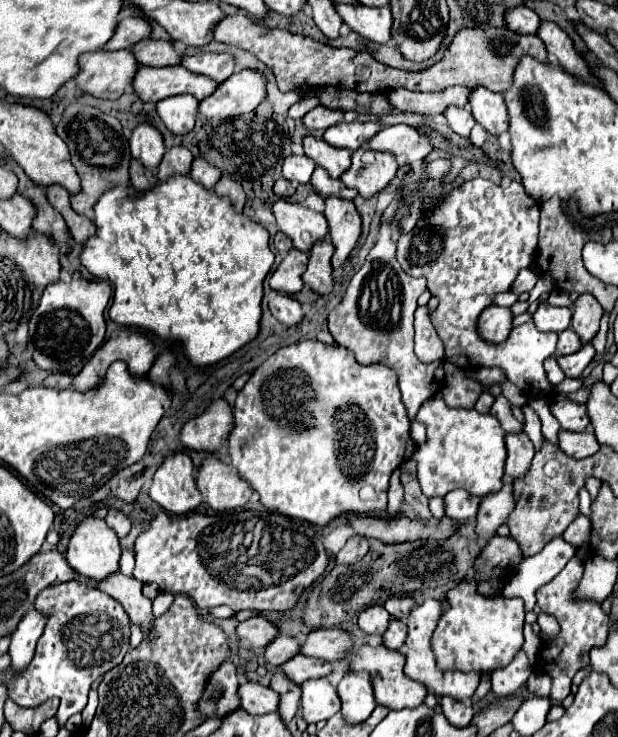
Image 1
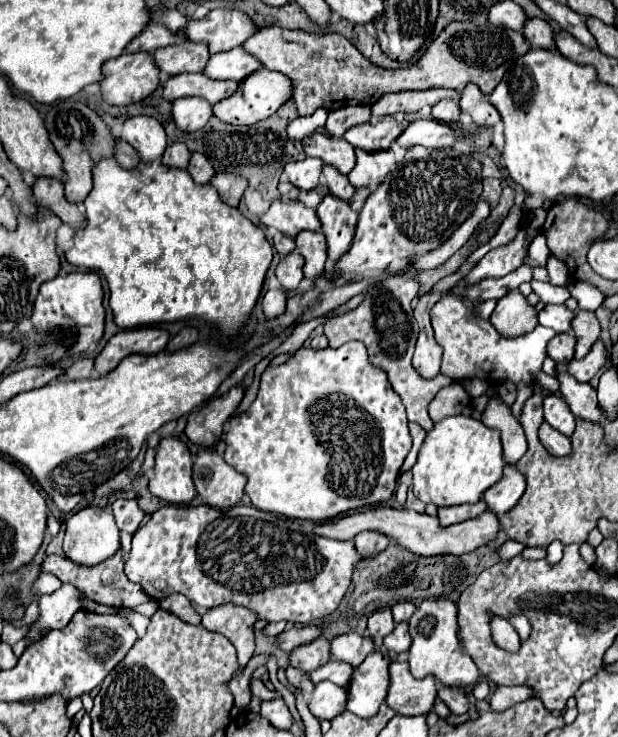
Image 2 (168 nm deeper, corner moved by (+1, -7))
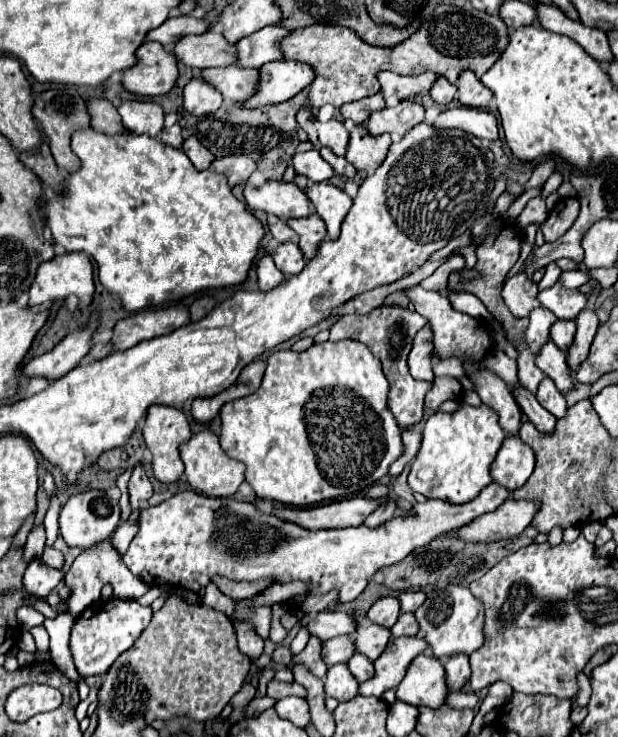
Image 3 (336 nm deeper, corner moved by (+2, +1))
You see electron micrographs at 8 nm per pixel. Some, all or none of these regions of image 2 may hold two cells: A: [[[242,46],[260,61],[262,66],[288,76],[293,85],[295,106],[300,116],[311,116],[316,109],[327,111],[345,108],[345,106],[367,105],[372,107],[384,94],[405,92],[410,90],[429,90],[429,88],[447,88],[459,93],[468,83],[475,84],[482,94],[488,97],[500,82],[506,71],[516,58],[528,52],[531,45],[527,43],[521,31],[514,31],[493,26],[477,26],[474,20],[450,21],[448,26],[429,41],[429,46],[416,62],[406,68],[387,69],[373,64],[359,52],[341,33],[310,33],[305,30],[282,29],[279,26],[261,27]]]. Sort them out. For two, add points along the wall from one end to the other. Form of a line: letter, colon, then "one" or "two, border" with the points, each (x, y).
A: one

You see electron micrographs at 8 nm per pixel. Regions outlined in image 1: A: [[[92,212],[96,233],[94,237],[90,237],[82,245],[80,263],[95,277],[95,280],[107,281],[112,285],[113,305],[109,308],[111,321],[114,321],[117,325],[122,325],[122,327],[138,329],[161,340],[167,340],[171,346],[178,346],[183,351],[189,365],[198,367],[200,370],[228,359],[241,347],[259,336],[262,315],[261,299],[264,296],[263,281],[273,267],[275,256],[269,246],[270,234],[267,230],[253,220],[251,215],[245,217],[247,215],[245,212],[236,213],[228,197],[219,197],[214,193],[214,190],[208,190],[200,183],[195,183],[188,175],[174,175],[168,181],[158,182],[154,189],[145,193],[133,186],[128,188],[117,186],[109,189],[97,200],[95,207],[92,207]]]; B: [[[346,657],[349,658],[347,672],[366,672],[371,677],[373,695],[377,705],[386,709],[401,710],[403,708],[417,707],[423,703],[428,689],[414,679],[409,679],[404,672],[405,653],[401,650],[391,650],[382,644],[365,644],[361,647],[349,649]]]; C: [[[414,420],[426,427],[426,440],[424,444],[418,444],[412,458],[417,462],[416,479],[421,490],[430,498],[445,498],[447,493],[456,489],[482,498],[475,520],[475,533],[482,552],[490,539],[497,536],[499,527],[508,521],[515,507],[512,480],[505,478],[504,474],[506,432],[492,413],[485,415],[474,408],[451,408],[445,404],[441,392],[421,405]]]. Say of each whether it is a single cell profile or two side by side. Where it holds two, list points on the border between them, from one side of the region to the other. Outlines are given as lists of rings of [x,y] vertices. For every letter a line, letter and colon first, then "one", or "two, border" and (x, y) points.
A: one
B: one
C: two, border (505, 478), (500, 489), (486, 494), (482, 498)

